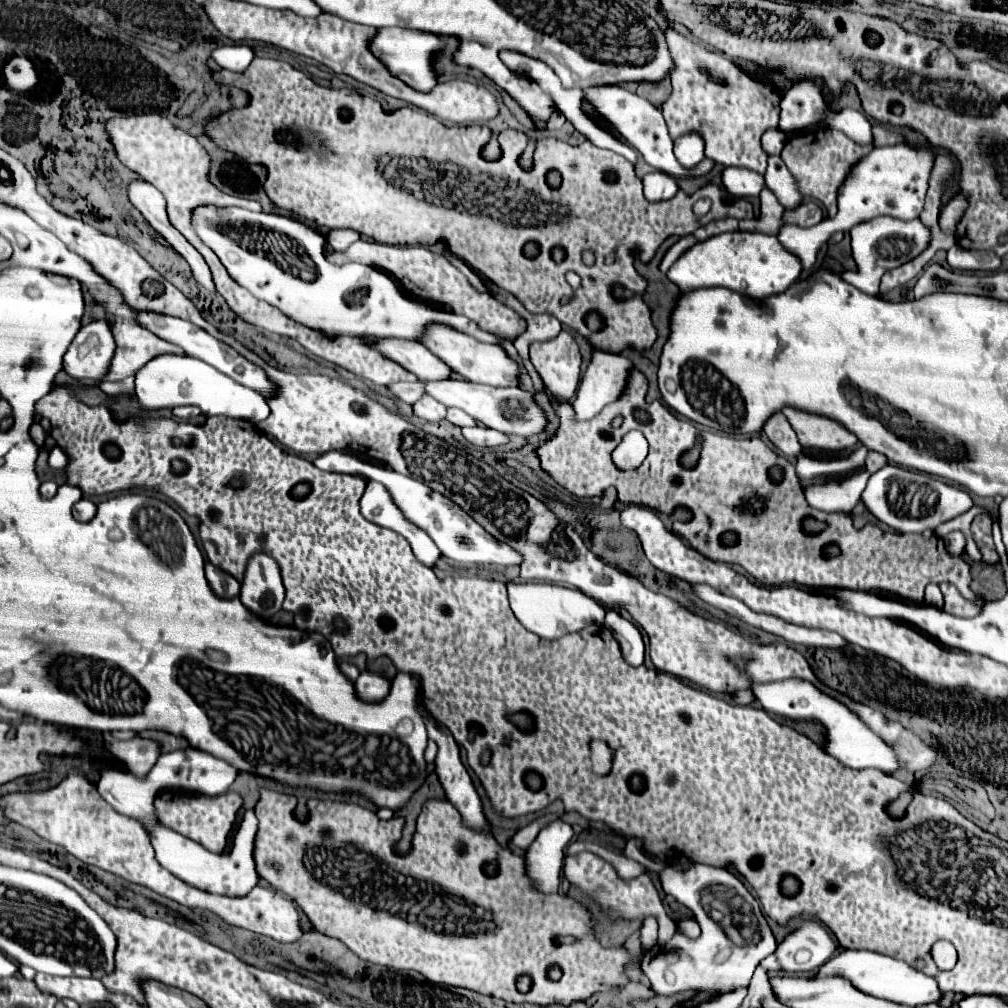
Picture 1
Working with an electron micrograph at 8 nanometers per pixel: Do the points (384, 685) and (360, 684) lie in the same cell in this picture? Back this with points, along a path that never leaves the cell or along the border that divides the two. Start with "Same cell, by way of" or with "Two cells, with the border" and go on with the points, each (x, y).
Same cell, by way of (363, 680)

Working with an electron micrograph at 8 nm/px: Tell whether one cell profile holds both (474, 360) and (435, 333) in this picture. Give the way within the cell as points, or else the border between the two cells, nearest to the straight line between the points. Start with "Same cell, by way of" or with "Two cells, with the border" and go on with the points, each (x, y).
Same cell, by way of (455, 351)

